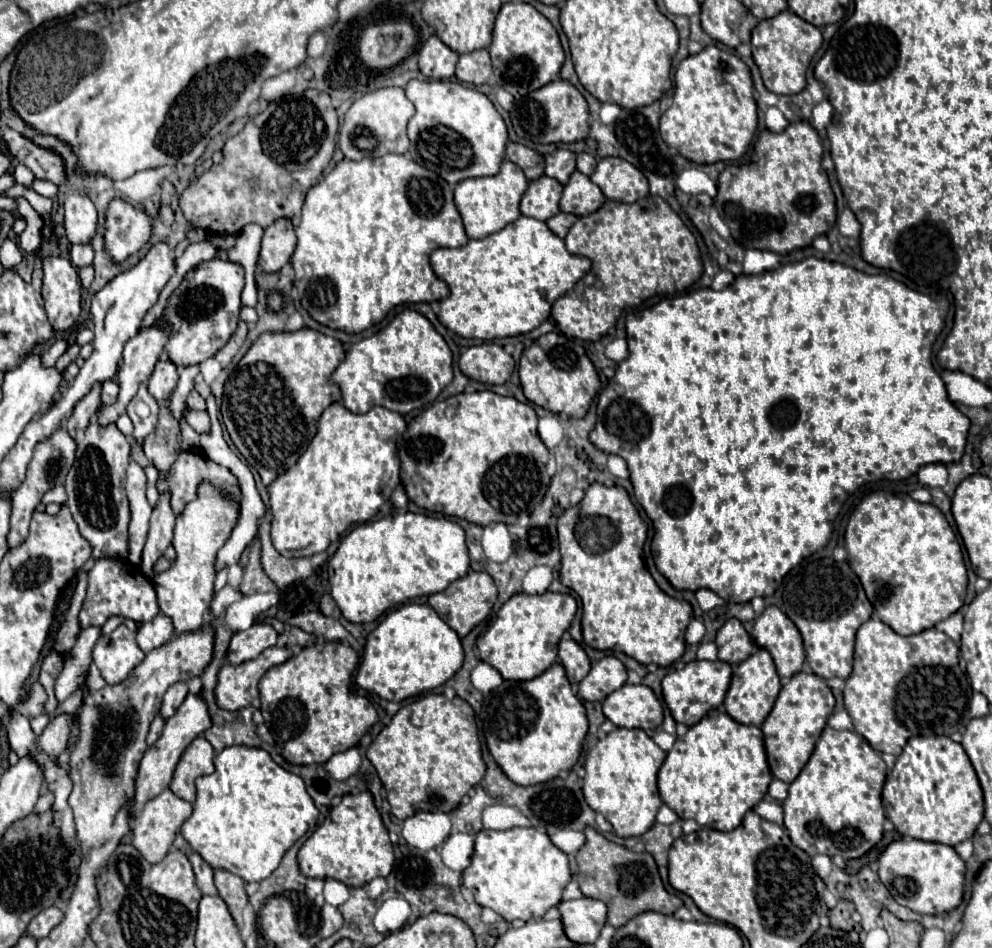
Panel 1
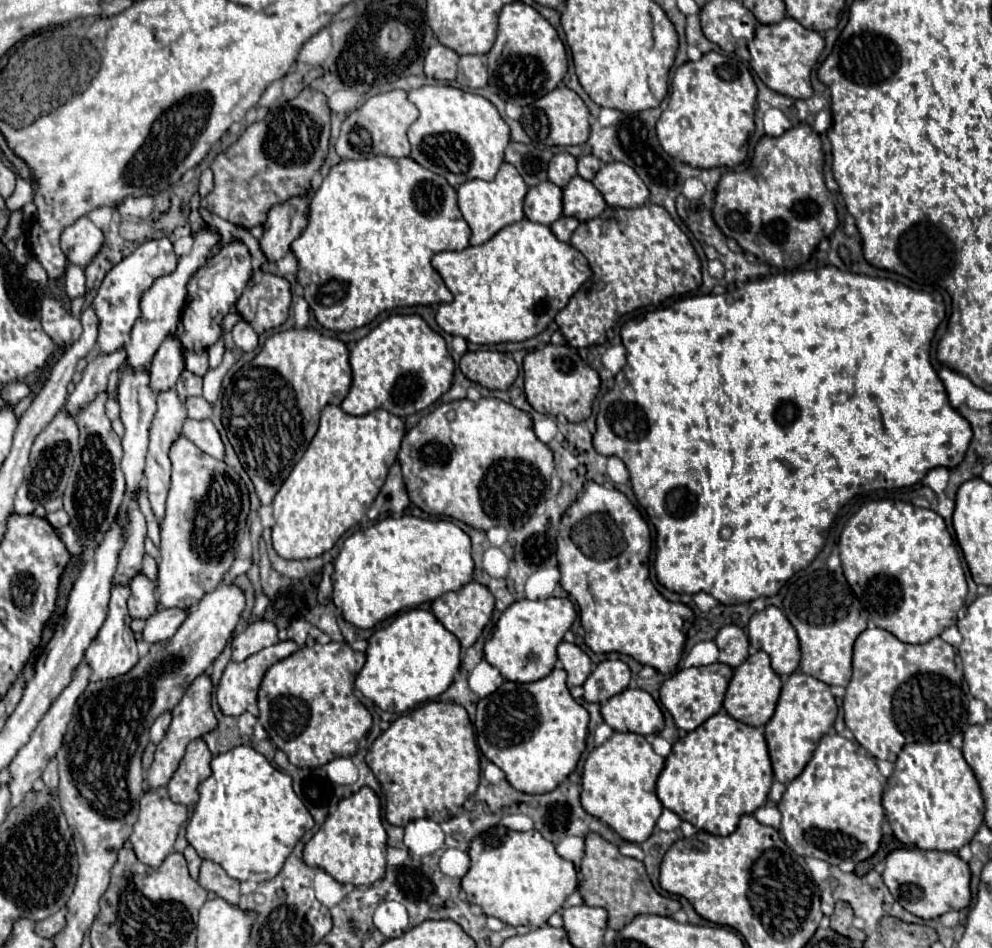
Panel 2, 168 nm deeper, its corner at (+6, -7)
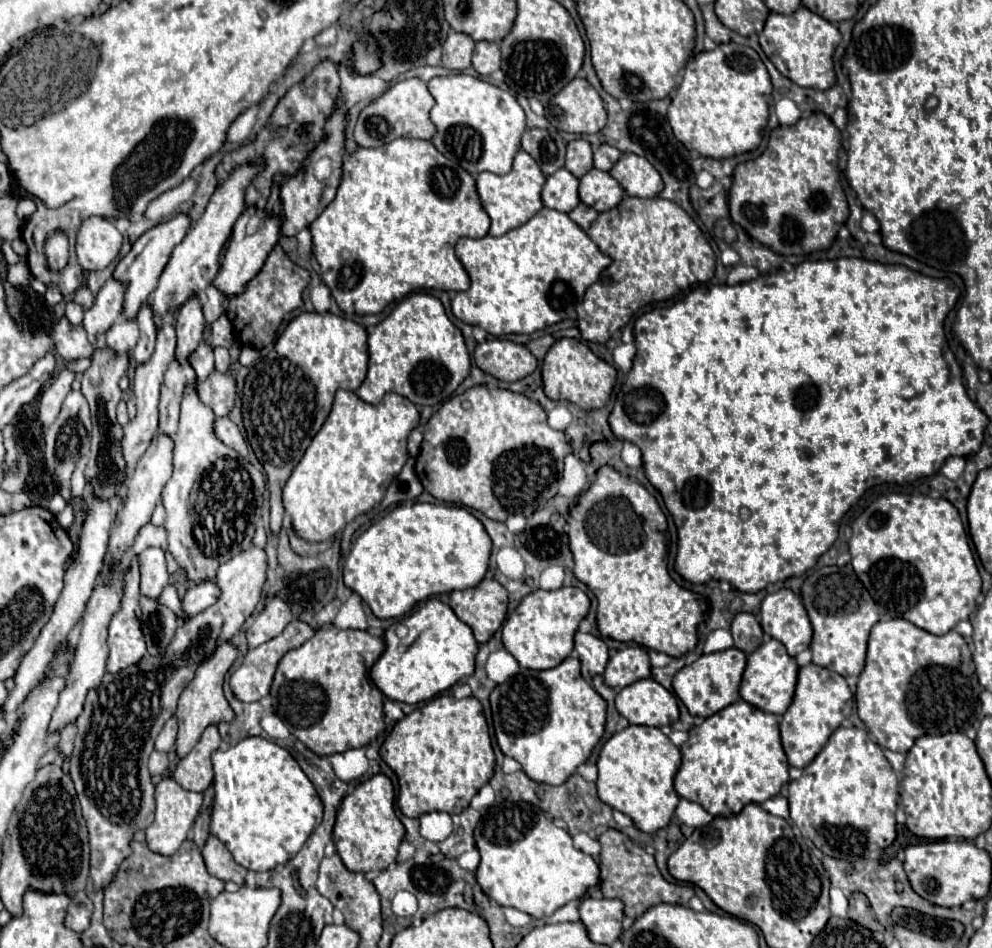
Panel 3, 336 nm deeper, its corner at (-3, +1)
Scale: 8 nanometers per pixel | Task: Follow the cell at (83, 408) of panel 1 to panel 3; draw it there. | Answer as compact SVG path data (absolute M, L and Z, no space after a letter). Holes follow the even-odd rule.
M135 319L117 321L105 335L107 347L115 349L117 353L129 353L137 341L139 341L139 327Z

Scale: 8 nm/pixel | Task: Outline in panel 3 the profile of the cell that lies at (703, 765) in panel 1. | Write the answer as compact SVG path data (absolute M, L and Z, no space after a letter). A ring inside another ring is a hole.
M739 699L719 713L707 717L701 725L689 729L689 741L681 745L683 763L675 775L675 791L679 797L699 803L711 815L739 813L747 803L763 803L777 795L783 783L789 781L789 761L781 747L779 721L773 713L765 713L747 701Z

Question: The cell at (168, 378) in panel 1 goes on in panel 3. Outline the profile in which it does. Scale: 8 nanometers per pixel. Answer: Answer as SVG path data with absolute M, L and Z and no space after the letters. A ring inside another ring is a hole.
M189 297L177 311L177 359L185 361L203 339L205 319L197 297Z

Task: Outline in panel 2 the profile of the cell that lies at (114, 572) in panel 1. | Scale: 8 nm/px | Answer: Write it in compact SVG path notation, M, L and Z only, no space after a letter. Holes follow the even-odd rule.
M138 573L130 581L130 599L128 599L128 613L132 619L148 619L156 613L156 597L154 597L154 581Z

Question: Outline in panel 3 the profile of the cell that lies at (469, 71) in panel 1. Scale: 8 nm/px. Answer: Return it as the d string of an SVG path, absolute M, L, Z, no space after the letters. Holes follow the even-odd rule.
M477 41L473 51L473 67L479 75L491 75L501 65L501 51L497 43Z

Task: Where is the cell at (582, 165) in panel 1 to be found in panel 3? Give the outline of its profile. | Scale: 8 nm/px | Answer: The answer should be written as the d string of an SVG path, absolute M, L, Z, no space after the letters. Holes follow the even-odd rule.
M603 143L603 145L595 151L595 167L601 169L601 171L609 171L609 169L619 161L621 155L623 155L623 153L621 153L617 147L613 147L613 145L609 145L609 143Z

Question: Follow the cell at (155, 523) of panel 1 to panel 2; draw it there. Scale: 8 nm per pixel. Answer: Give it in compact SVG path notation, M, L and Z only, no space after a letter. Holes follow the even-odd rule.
M170 389L170 391L158 393L158 409L154 413L154 421L152 421L152 427L150 427L150 445L148 445L146 469L144 469L152 513L154 513L158 523L162 523L162 515L166 515L166 495L168 495L168 489L170 489L170 471L172 471L170 457L168 457L170 443L174 443L174 439L178 439L178 435L182 435L184 419L186 419L186 409L180 403L176 391Z

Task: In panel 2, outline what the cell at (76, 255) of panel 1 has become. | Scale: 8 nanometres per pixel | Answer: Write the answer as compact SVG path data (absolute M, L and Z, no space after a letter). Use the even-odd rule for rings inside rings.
M68 263L68 267L66 267L66 291L68 291L68 297L74 299L78 295L84 295L84 283L86 283L84 269L74 265L74 263Z

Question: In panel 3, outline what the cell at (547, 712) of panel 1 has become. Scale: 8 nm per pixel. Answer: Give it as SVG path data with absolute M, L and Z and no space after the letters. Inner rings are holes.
M567 657L561 665L545 671L535 669L521 669L509 681L497 685L491 691L491 711L493 711L493 727L499 749L521 763L523 771L539 783L547 785L563 785L581 763L585 763L599 743L605 731L605 713L607 703L605 699L589 685L579 671L579 659Z

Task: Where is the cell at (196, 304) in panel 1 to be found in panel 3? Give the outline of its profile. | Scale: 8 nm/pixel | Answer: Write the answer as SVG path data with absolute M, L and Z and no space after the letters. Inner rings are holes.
M247 207L233 227L227 251L221 261L221 269L219 269L213 285L227 297L239 295L245 289L245 285L249 283L249 279L253 279L261 271L267 255L279 241L279 227L281 227L281 219L277 213L267 213L265 209Z

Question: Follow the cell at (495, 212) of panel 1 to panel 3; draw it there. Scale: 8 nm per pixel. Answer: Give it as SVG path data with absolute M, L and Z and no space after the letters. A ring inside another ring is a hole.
M523 149L515 155L513 169L507 175L481 173L477 177L477 191L479 191L479 197L481 197L483 209L491 217L489 235L499 237L499 235L505 235L507 231L527 223L543 207L543 203L541 203L543 185L545 185L543 171L535 163L535 159L531 159L531 155L527 151L523 151Z

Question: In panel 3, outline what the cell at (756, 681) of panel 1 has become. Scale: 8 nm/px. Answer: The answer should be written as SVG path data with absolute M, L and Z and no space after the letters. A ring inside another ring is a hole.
M769 639L763 645L759 645L747 659L747 667L745 667L741 689L739 689L741 699L745 699L747 703L755 705L761 711L769 711L773 715L783 715L795 695L797 673L799 673L799 665L797 665L795 657L787 655L783 643L779 643L777 639Z

